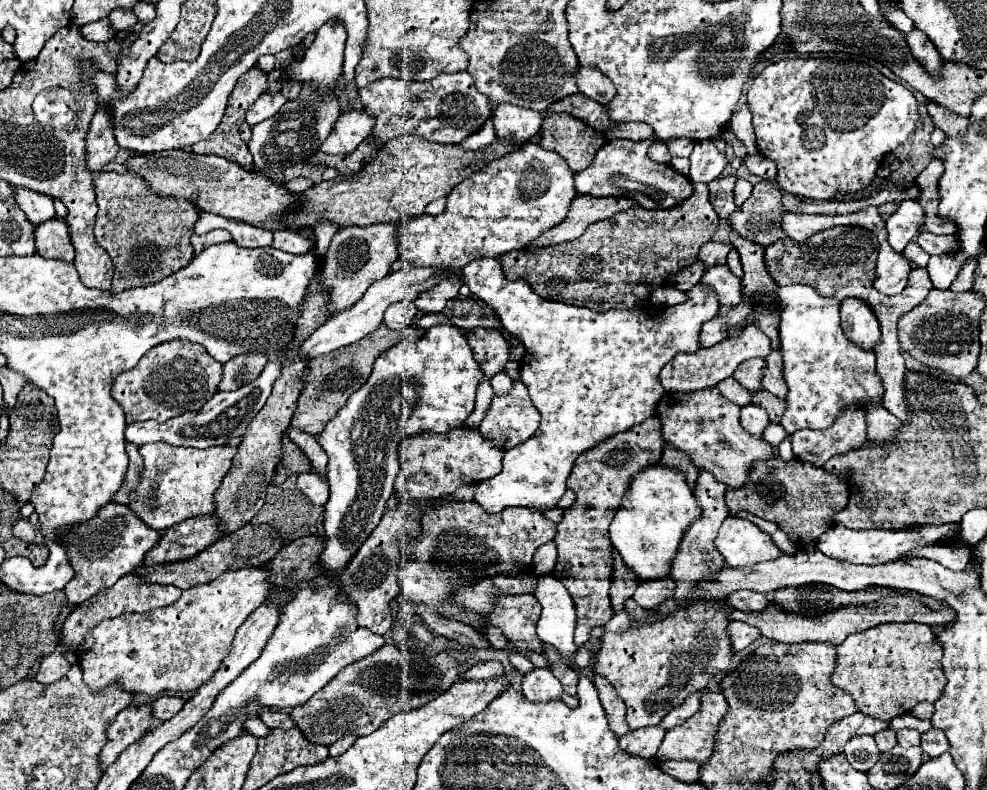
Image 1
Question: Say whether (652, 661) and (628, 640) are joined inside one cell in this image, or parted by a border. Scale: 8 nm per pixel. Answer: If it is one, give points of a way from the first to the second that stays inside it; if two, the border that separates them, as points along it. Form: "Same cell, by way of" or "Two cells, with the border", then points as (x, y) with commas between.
Same cell, by way of (644, 647)

